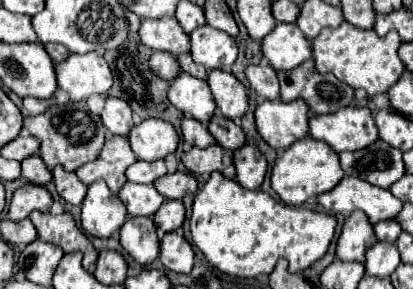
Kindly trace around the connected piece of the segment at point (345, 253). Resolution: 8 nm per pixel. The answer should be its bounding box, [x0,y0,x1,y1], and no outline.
[336,210,378,262]

